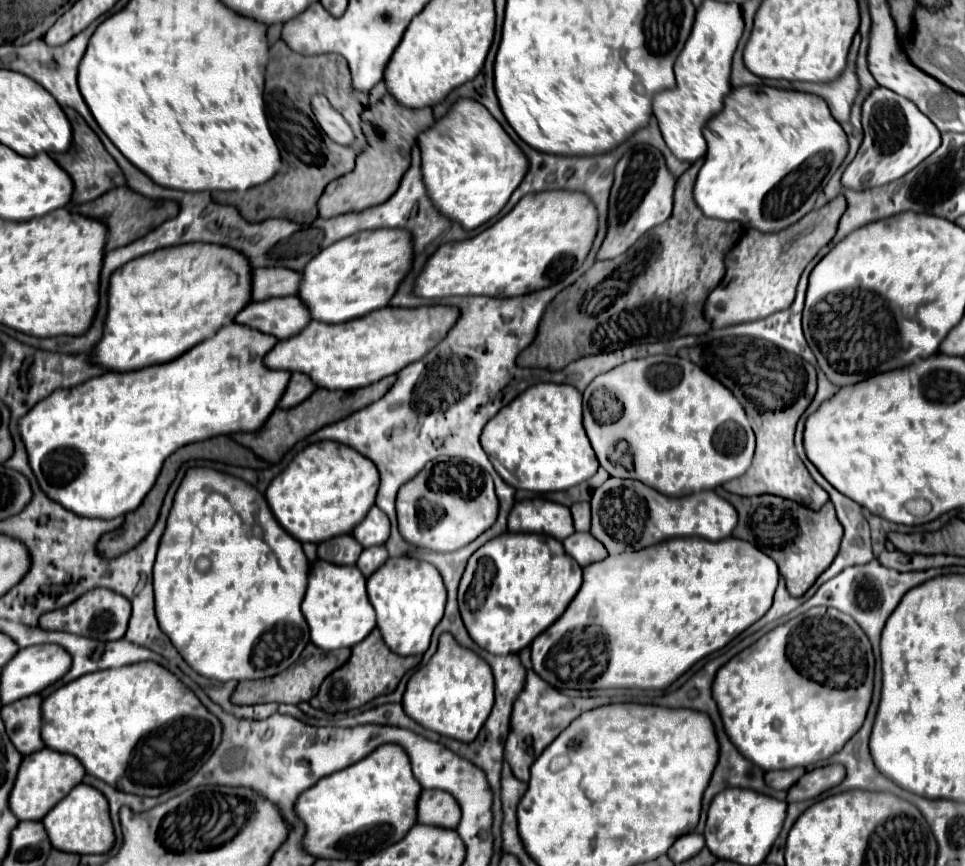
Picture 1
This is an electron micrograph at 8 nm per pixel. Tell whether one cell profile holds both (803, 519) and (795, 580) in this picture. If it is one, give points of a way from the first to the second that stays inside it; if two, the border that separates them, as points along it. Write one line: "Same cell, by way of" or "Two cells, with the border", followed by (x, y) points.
Same cell, by way of (808, 555), (797, 579)

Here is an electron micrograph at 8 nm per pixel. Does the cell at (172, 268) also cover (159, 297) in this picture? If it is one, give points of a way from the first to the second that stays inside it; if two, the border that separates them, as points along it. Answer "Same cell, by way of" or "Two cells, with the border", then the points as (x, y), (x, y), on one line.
Same cell, by way of (162, 269)

